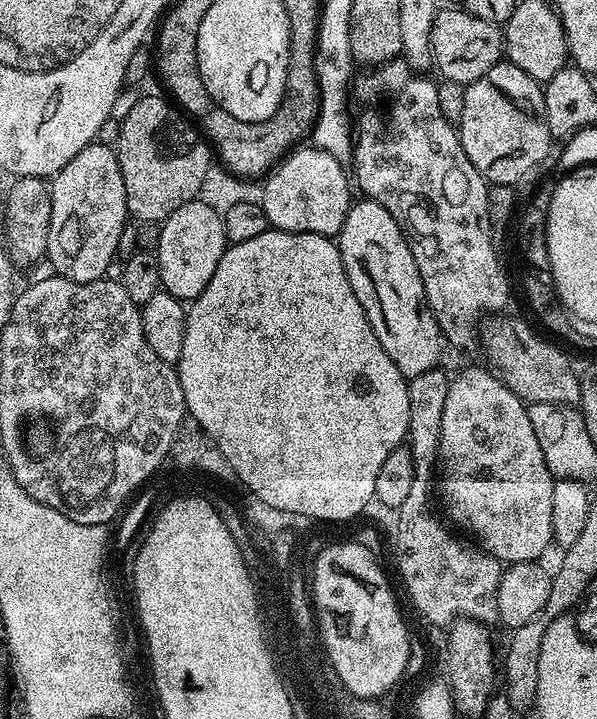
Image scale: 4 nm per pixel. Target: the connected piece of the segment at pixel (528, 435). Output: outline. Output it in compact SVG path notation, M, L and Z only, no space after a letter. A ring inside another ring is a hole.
M464 368L449 379L440 427L438 500L442 508L444 503L446 516L448 511L447 519L457 529L465 528L469 532L467 535L496 560L505 565L539 561L548 544L550 548L553 543L557 481L547 468L546 458L538 444L528 413L529 405L513 394L495 371L489 371Z

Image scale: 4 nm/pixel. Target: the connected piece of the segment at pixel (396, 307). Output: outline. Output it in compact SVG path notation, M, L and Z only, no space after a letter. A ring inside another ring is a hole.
M367 198L357 199L348 209L338 243L346 278L350 278L350 286L354 294L358 294L358 302L362 302L362 310L366 310L374 338L378 338L382 350L390 354L390 362L394 362L406 378L426 374L426 370L437 367L441 363L440 327L428 309L408 239L390 210Z

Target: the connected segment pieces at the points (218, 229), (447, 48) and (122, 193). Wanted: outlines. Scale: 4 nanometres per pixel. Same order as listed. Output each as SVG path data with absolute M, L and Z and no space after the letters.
M197 198L178 206L174 214L160 224L160 241L155 258L160 263L160 283L163 291L178 297L181 302L191 302L206 290L206 282L214 278L214 270L222 258L226 241L224 217Z
M441 7L434 18L430 46L432 64L441 72L439 75L450 82L467 86L485 76L495 64L501 63L504 56L504 34L497 25L482 22L482 18L474 18L474 14L465 12L463 7Z
M111 143L87 144L62 170L51 177L52 213L48 223L47 259L59 275L85 284L101 279L117 259L116 247L130 217L126 206L126 186Z

